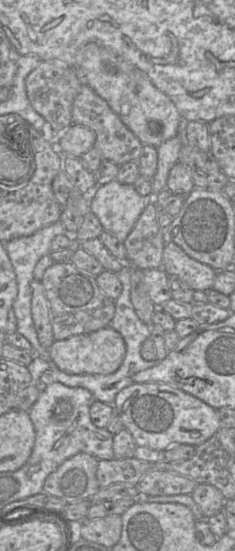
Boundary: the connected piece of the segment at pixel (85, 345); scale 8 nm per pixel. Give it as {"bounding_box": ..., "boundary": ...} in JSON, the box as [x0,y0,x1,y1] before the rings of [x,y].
{"bounding_box":[48,326,126,374],"boundary":[[[107,326],[95,332],[55,340],[48,349],[50,358],[56,366],[70,374],[111,374],[123,363],[126,344],[122,335]]]}

